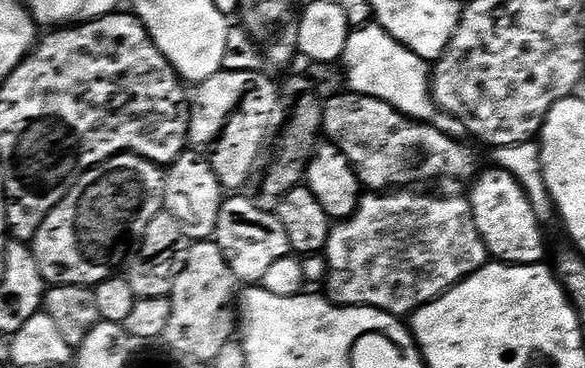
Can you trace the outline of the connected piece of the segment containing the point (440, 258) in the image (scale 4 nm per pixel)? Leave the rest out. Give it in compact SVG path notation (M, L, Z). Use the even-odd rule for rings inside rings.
M407 187L398 191L364 192L353 215L332 228L325 250L325 293L334 304L380 309L403 319L488 264L489 254L466 196L430 197L427 193L415 192L419 191Z

